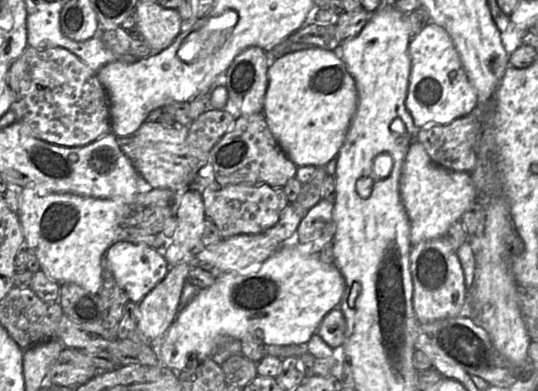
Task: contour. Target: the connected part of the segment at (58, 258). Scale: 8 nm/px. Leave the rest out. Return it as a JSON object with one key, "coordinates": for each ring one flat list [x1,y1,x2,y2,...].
{"coordinates":[[142,180,142,189,131,198,95,198,71,193,38,194,31,187,23,187,19,195,19,212,21,228,27,248,36,254,41,270,57,283,72,282,93,294,98,294,103,283,101,259,108,248,116,242,116,231,125,211,131,207,150,205,172,206,175,193,170,189,151,188]]}

